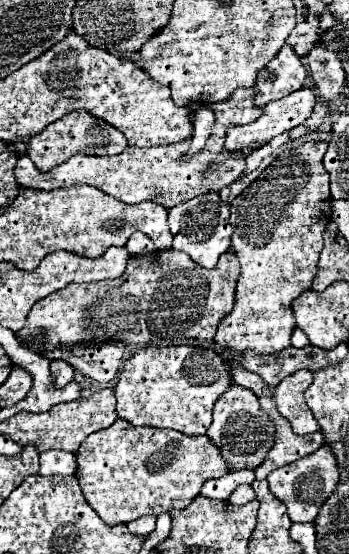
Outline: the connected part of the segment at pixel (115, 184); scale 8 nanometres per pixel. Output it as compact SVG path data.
M256 87L248 89L238 89L230 95L230 99L218 101L218 103L206 103L208 109L214 111L214 129L212 135L208 137L208 143L204 149L194 153L190 159L184 159L184 153L190 147L190 139L184 143L176 145L158 145L158 147L128 147L124 153L114 155L114 157L88 157L88 155L74 155L66 163L50 169L48 173L40 173L36 165L30 161L28 155L18 159L16 165L16 179L22 187L32 187L32 189L42 189L42 191L52 191L52 189L62 189L68 185L92 185L98 187L100 191L116 197L118 201L124 203L142 203L142 201L154 201L164 205L166 209L172 209L178 203L184 203L188 199L206 195L210 191L220 191L222 187L228 187L234 183L244 171L246 171L246 157L236 155L232 151L226 151L224 147L224 135L228 127L236 125L246 125L252 123L260 117L260 107L254 105L256 97Z

